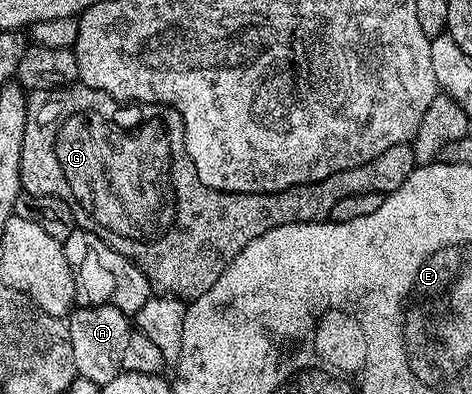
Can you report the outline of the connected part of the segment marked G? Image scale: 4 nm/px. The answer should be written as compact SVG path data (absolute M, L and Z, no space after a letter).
M74 83L65 88L54 88L53 90L37 90L30 93L27 97L27 117L25 118L25 138L21 142L21 182L23 191L29 194L45 194L46 196L58 196L64 200L71 208L71 213L75 219L76 225L83 228L86 232L97 234L117 254L121 254L126 260L132 260L133 263L145 274L145 278L151 284L152 293L161 296L176 296L177 299L184 302L190 302L201 298L217 278L221 278L223 271L253 242L253 238L261 238L261 234L269 234L269 230L277 230L277 226L286 224L322 224L331 220L331 211L337 202L349 198L353 194L373 194L382 192L384 194L397 190L413 174L416 167L415 155L411 149L410 143L389 146L385 154L377 154L369 162L361 166L353 166L349 170L341 170L337 174L329 174L329 178L321 178L317 182L307 184L298 184L292 188L286 188L280 192L222 192L213 190L205 186L197 178L193 162L187 153L185 146L185 126L181 114L176 108L169 107L168 104L140 104L138 102L127 102L114 100L111 96L106 96L101 90L90 88L81 83Z

